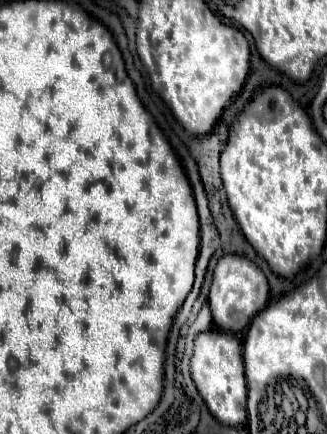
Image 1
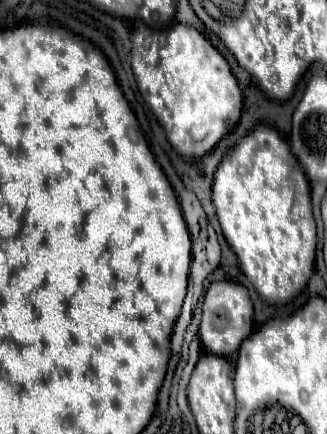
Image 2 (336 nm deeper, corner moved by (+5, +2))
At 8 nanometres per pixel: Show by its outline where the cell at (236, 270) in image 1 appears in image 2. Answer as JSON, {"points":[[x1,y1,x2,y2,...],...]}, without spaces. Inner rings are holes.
{"points":[[212,282,206,298,204,298,204,310,202,310,202,322,200,322,200,340,204,348,210,354,216,356,232,356,244,338,252,332,252,300,248,296,248,290,236,282]]}

